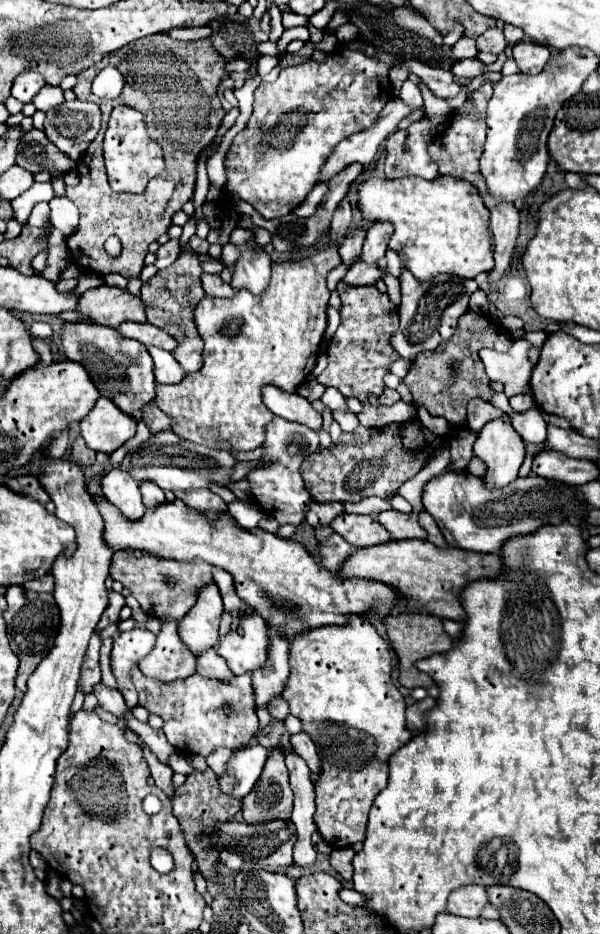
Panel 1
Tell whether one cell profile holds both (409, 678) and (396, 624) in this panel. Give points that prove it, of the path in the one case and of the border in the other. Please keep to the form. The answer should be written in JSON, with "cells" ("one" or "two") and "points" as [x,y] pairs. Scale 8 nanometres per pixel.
{"cells":"one","points":[[406,650]]}

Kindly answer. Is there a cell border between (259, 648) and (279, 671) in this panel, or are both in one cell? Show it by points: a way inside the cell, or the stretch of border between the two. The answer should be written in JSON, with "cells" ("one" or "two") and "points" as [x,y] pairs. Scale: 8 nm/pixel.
{"cells":"two","points":[[252,674],[253,671],[256,671],[257,669],[262,668],[264,664],[267,664],[270,647],[270,637],[268,634],[268,629]]}

